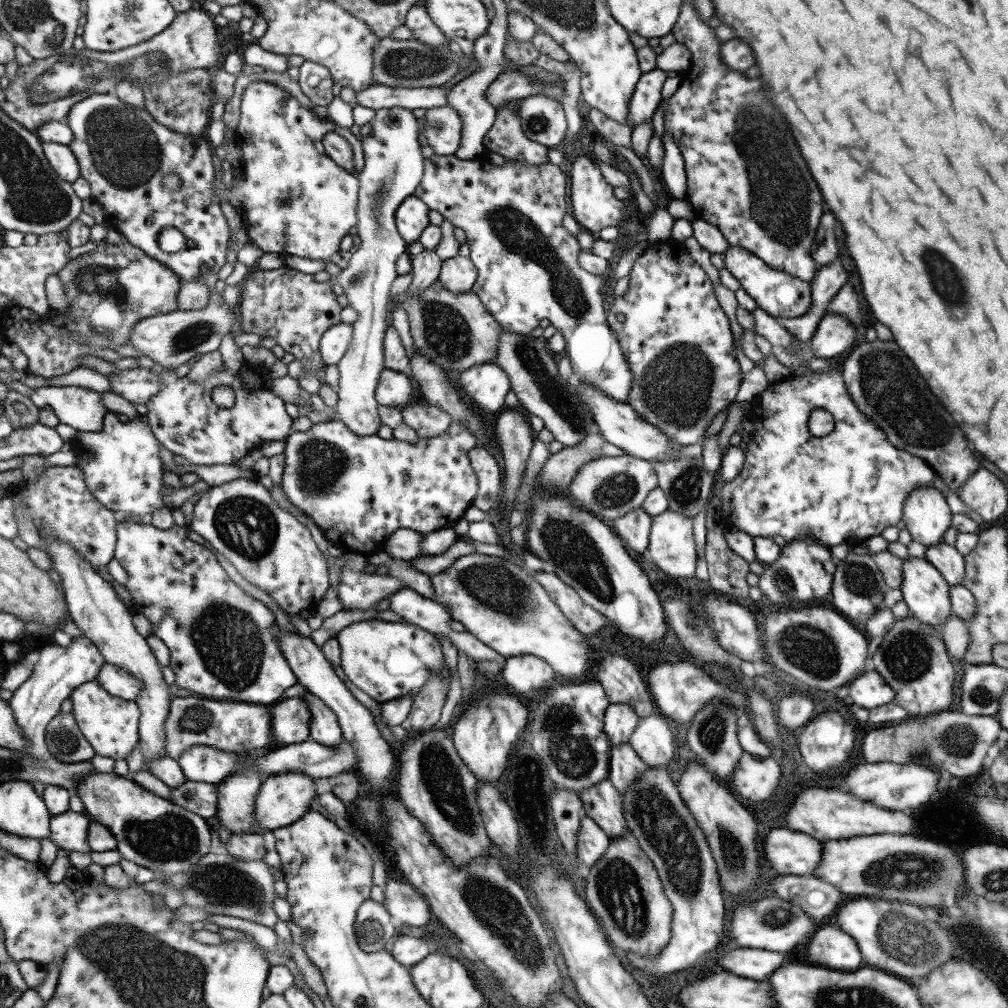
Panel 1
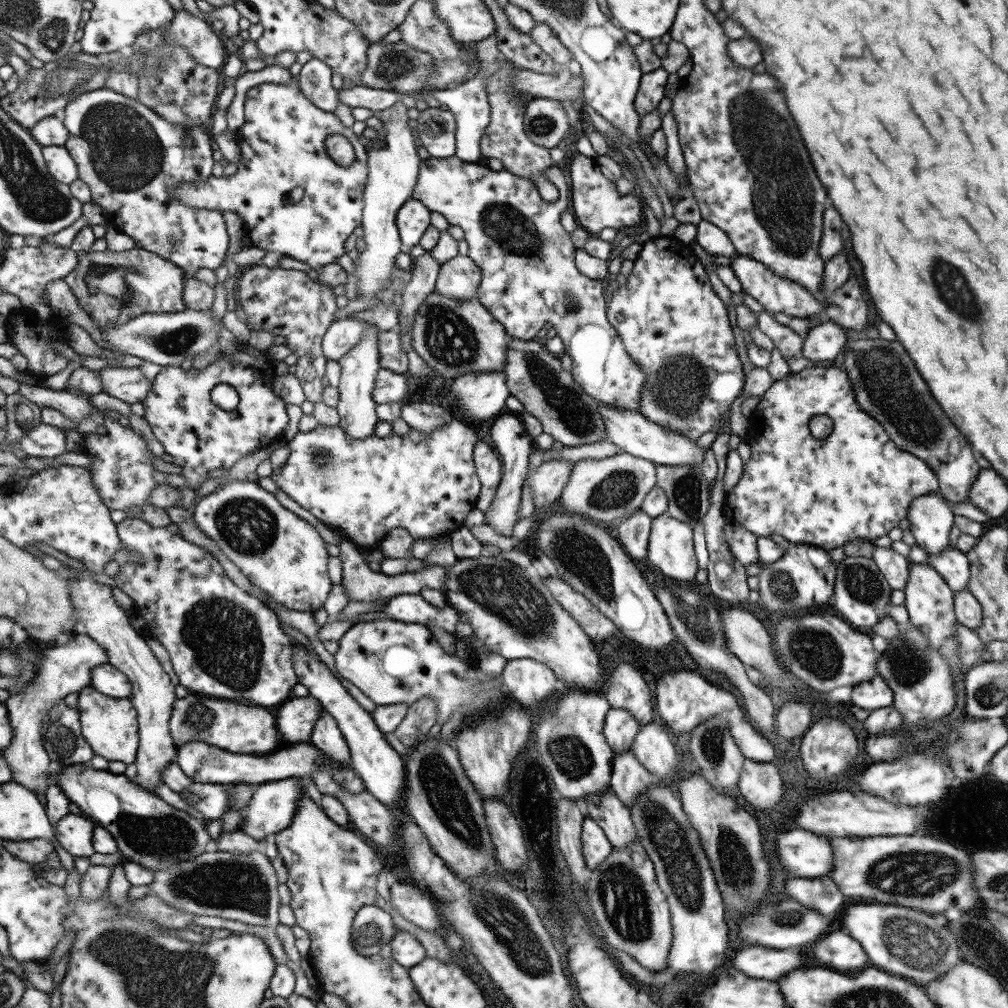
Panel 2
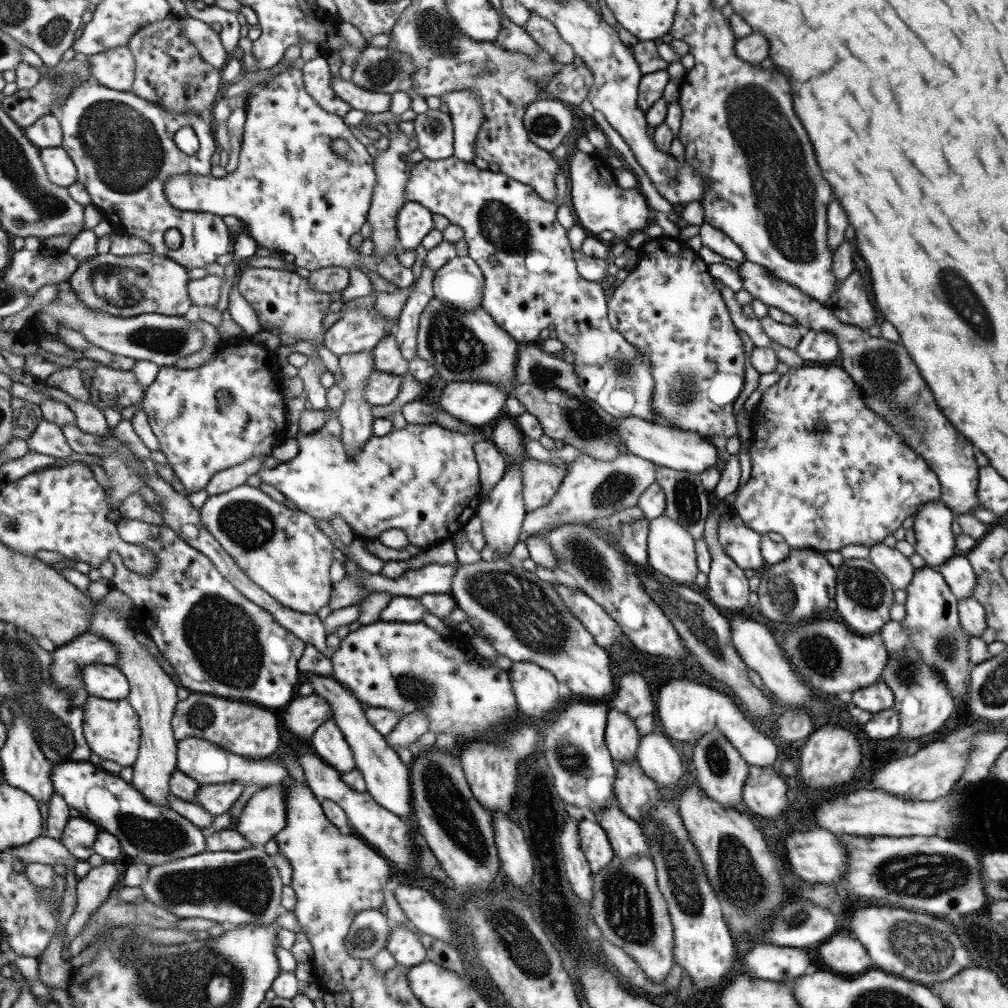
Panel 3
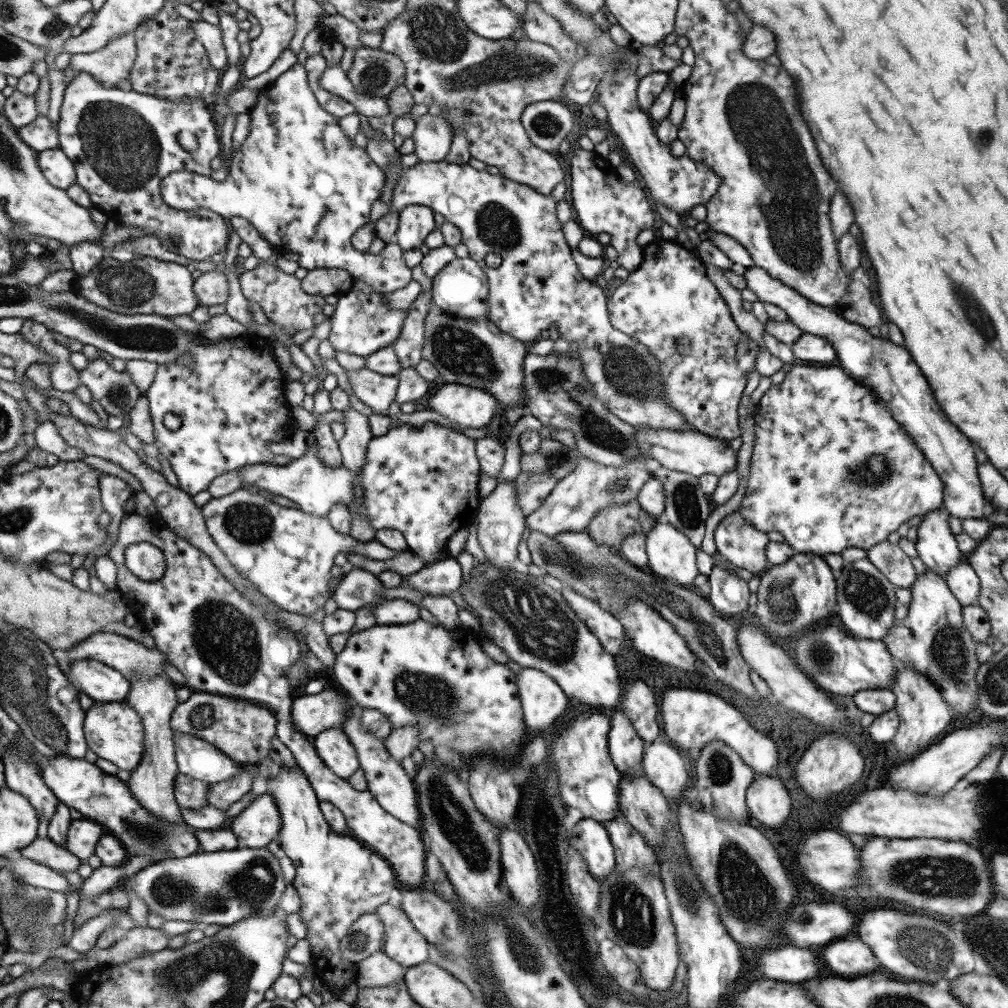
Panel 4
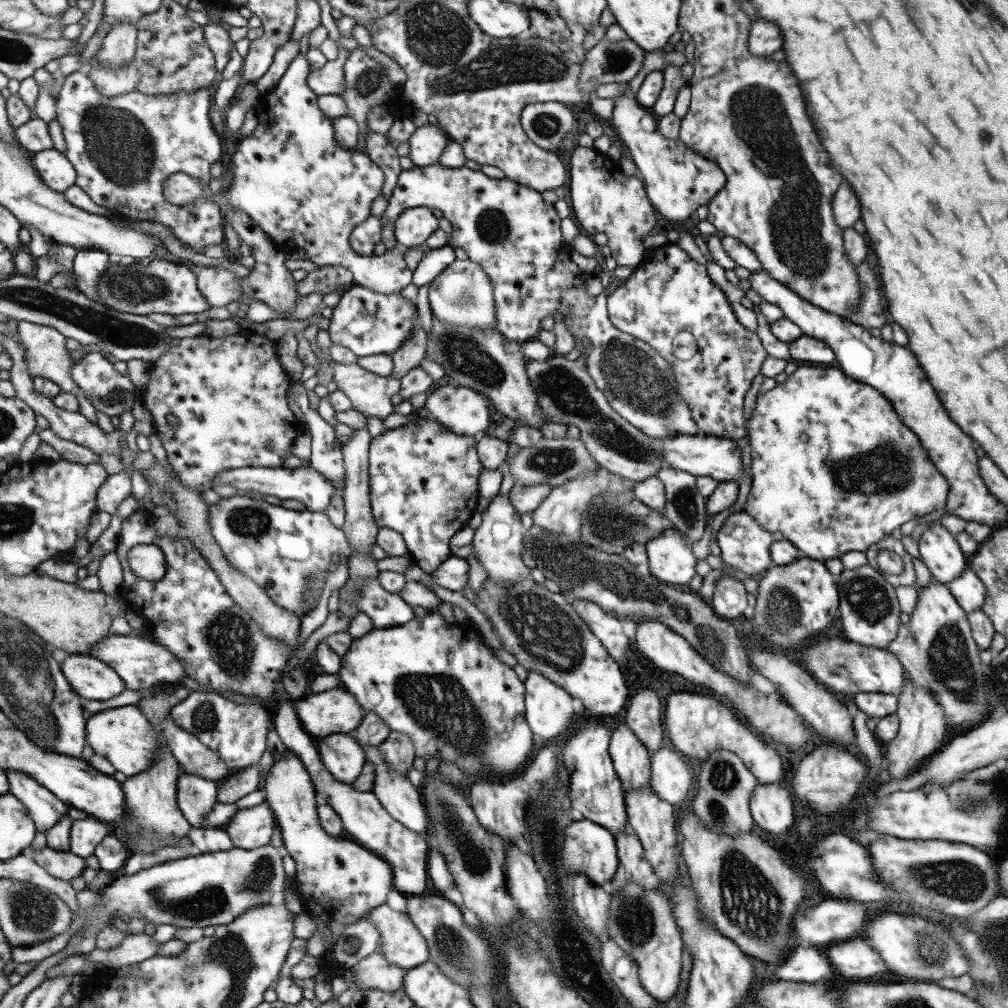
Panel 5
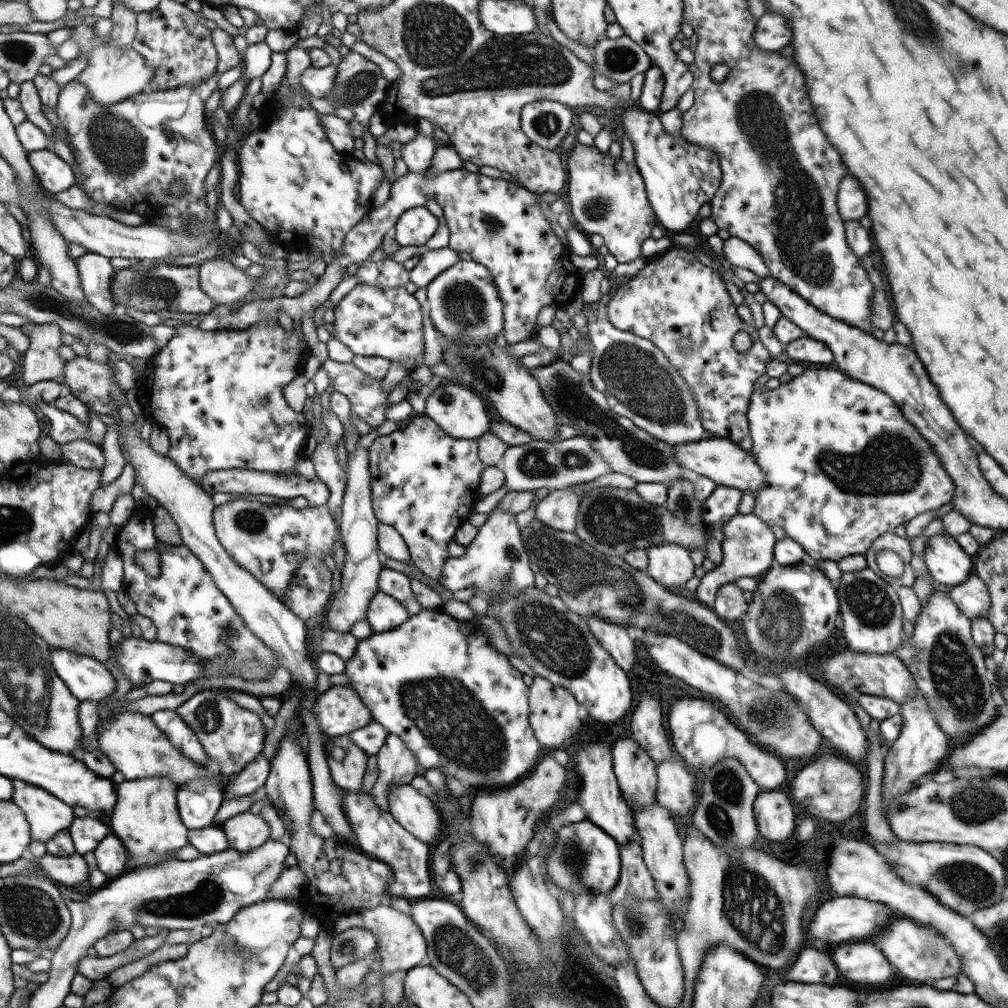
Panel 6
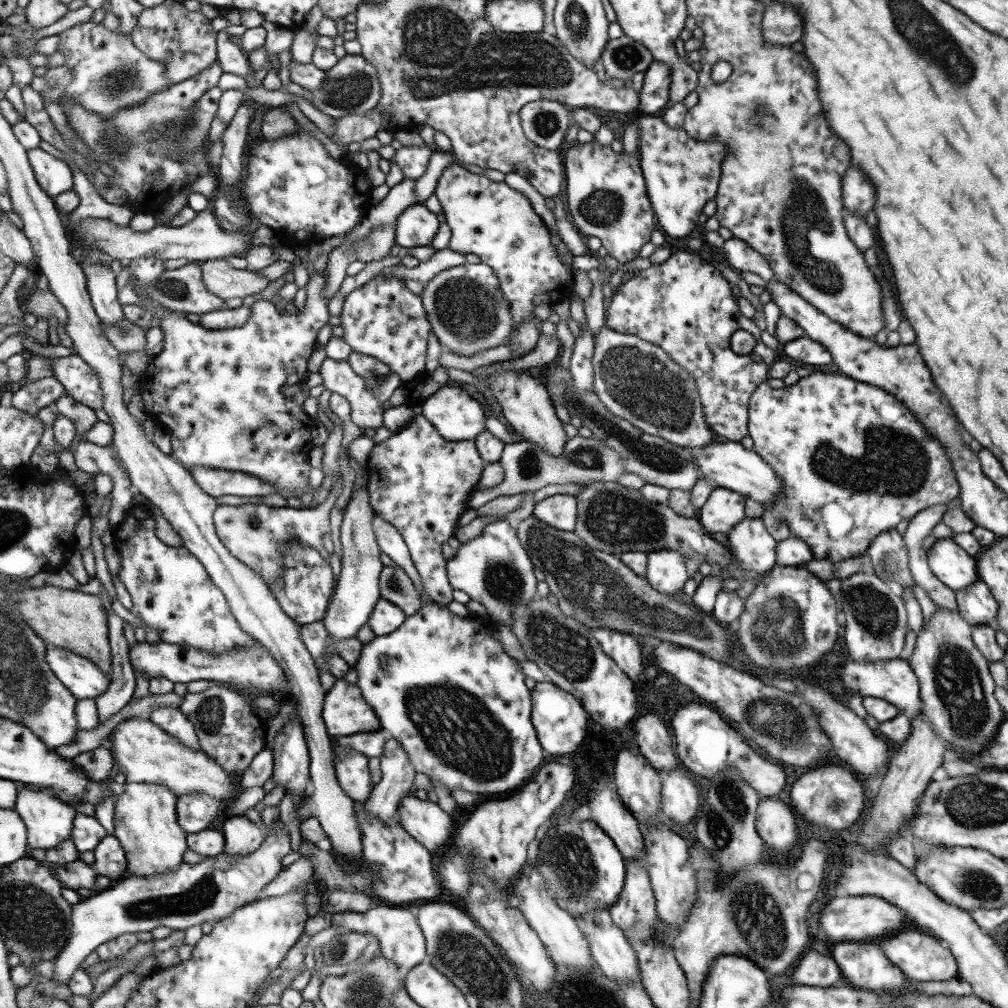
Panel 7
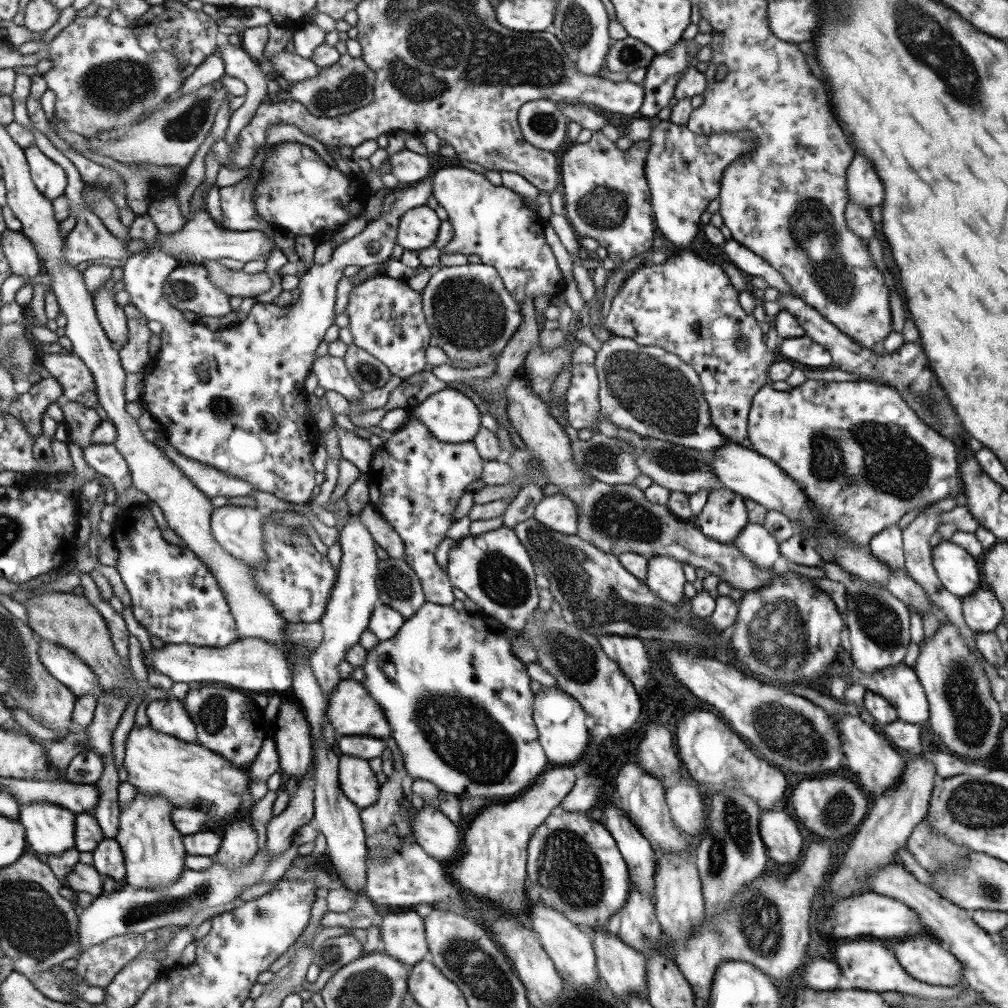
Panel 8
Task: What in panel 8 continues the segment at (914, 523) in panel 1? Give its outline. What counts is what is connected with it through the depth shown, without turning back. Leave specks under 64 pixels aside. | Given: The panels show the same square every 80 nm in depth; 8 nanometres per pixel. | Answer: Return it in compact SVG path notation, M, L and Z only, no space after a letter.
M941 541L931 549L932 567L945 590L959 598L985 587L978 558L952 542Z

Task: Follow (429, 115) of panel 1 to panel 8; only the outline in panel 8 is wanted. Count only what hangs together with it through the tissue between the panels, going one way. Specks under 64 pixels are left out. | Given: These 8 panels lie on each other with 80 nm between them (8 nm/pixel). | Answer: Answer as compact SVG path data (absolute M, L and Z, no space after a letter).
M405 148L393 150L387 158L390 173L397 178L399 185L411 186L425 178L429 172L427 155L422 155Z

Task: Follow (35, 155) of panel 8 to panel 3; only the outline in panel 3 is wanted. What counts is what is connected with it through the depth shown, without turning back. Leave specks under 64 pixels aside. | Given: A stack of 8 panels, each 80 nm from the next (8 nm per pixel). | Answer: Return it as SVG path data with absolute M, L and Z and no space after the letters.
M60 146L42 148L40 159L47 178L53 184L68 187L76 181L75 165Z

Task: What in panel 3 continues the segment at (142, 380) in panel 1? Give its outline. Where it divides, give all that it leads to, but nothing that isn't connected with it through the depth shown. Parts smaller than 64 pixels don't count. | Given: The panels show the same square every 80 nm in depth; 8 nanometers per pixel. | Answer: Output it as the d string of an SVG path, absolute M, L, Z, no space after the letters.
M99 364L84 372L84 379L97 390L105 407L115 403L125 408L139 403L144 396L144 386L137 382L131 370L122 371Z

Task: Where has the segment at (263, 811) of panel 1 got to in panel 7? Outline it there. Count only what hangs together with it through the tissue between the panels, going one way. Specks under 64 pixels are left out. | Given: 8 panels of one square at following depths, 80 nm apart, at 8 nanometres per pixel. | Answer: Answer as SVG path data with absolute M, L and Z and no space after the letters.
M244 815L227 817L221 826L225 855L245 856L263 843L266 831L261 830Z

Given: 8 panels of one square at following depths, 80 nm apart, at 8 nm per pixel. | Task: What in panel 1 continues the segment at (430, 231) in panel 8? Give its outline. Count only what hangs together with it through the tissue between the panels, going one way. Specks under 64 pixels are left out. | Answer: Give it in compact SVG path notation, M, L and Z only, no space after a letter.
M408 196L395 209L394 222L397 233L403 242L410 245L417 242L423 228L428 226L428 209L420 198Z

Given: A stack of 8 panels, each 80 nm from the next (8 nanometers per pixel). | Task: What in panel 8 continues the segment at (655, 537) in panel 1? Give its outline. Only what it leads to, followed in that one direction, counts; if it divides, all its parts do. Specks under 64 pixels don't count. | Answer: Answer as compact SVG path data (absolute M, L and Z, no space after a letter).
M652 556L646 561L645 586L663 602L675 605L683 595L683 570L674 558Z

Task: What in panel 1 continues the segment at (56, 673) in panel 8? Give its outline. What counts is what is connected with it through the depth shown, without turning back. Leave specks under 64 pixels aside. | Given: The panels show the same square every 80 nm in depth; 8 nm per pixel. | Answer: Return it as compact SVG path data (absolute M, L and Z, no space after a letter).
M103 663L96 673L97 684L110 696L135 701L139 697L139 679L122 668Z

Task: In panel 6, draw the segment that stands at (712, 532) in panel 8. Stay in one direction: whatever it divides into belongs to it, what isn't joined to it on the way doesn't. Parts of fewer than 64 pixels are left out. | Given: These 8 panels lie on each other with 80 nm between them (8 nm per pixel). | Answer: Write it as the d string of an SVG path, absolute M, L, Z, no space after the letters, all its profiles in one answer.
M716 486L705 500L702 500L701 516L704 527L721 527L726 520L737 514L737 505L742 492L735 488Z

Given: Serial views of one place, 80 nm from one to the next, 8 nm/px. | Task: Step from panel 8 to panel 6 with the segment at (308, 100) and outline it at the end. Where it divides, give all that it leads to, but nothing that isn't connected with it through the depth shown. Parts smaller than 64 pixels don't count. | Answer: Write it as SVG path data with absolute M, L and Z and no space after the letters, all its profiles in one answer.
M349 50L347 54L342 54L341 60L337 65L337 72L334 80L334 87L326 94L327 97L333 100L334 115L343 120L354 120L359 124L368 124L369 117L379 108L379 105L384 100L387 93L389 82L381 75L381 71L373 62L365 59L365 57Z

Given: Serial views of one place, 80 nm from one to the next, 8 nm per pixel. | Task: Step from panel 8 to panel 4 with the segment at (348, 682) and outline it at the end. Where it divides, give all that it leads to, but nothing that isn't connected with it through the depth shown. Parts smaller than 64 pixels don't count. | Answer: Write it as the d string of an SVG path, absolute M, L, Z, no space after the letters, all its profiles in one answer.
M323 689L319 694L294 694L291 704L291 723L299 733L313 738L327 728L341 728L347 718L346 696Z

